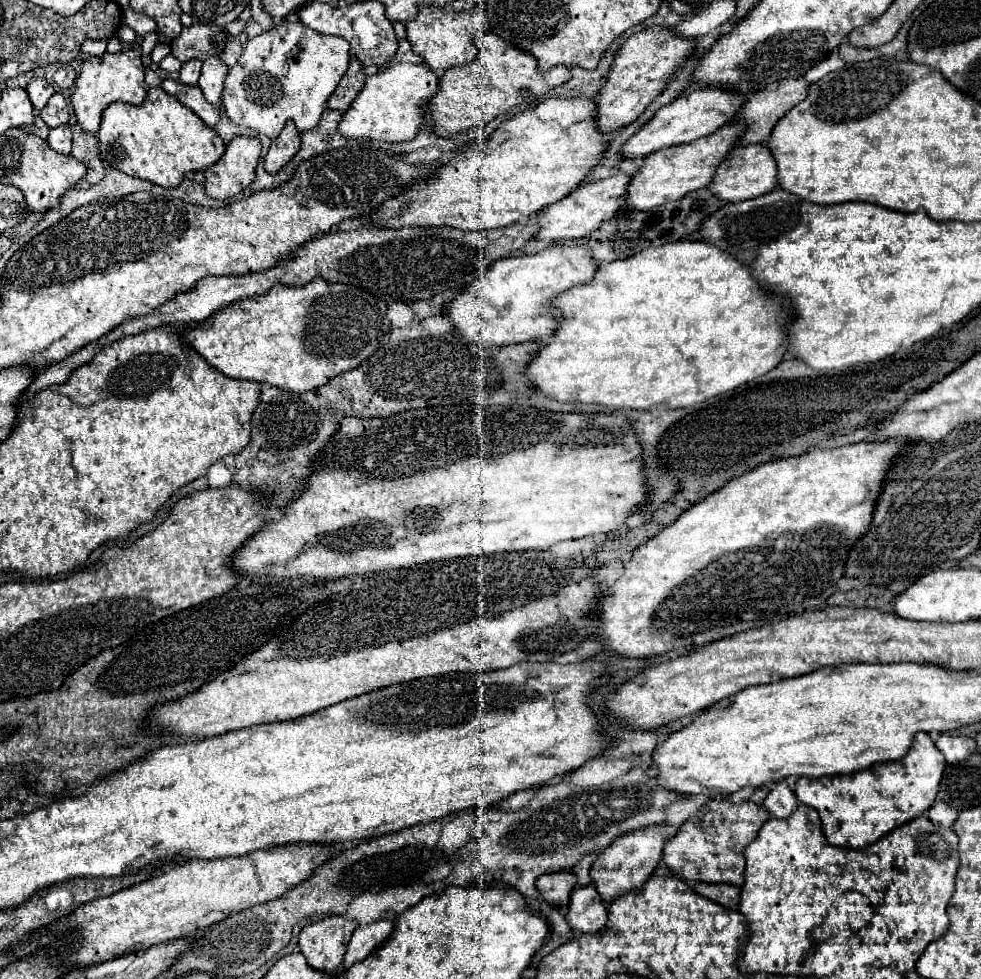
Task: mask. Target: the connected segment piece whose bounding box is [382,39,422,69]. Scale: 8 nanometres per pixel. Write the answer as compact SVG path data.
M402 39L402 41L400 41L398 53L396 53L394 59L392 59L386 67L382 67L382 69L388 69L388 67L392 67L392 65L396 65L396 63L422 63L422 59L420 59L416 53L412 53L412 45L410 45L408 39Z

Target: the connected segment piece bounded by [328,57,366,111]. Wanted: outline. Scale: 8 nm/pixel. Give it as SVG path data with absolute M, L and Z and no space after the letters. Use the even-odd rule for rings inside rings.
M350 57L348 71L344 73L336 91L328 99L328 109L346 111L350 107L350 103L356 99L356 95L362 91L364 81L366 81L366 75L364 75L364 69L362 69L360 61L356 57Z

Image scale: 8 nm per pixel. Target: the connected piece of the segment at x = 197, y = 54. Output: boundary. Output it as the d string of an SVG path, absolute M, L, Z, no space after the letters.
M194 23L190 27L184 27L180 37L172 39L172 55L180 59L182 63L190 59L202 59L206 61L212 55L218 55L226 43L228 35L222 27Z

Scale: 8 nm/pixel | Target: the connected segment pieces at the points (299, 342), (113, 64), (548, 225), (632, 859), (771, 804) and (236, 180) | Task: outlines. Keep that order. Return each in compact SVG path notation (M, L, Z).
M312 281L304 287L276 285L270 293L256 299L236 301L198 327L188 327L182 333L182 341L200 353L216 371L244 381L258 381L262 385L274 385L292 393L306 393L330 381L338 373L344 373L364 361L390 331L386 317L386 303L370 293L342 283Z
M140 47L128 49L122 53L104 53L100 57L92 57L84 63L80 75L76 77L74 83L74 93L72 93L72 105L74 113L78 117L80 127L86 133L96 135L100 129L100 117L102 111L114 103L114 101L124 101L124 103L142 103L146 97L146 87L144 87L144 65L140 61Z
M616 173L606 179L598 179L592 183L584 183L576 187L568 197L544 207L538 211L538 233L534 235L536 241L556 243L556 241L568 241L568 239L582 239L592 233L592 229L598 229L602 221L612 219L612 215L620 209L620 195L624 195L624 187L628 187L628 175Z
M652 825L652 827L644 827L640 831L632 831L626 835L620 835L614 839L614 843L610 843L606 847L604 853L600 853L594 861L594 865L590 867L590 879L596 885L600 899L604 903L614 901L616 897L640 889L640 885L644 885L648 881L648 877L652 875L652 871L656 869L658 861L662 859L662 849L664 845L676 835L676 827L668 827L668 825Z
M778 781L776 787L768 793L768 797L764 799L762 805L764 805L764 809L768 809L768 813L772 817L786 819L798 807L798 799L790 791L790 787L786 785L786 781Z
M234 137L218 163L204 171L204 191L212 199L228 199L254 181L262 143L256 137Z

